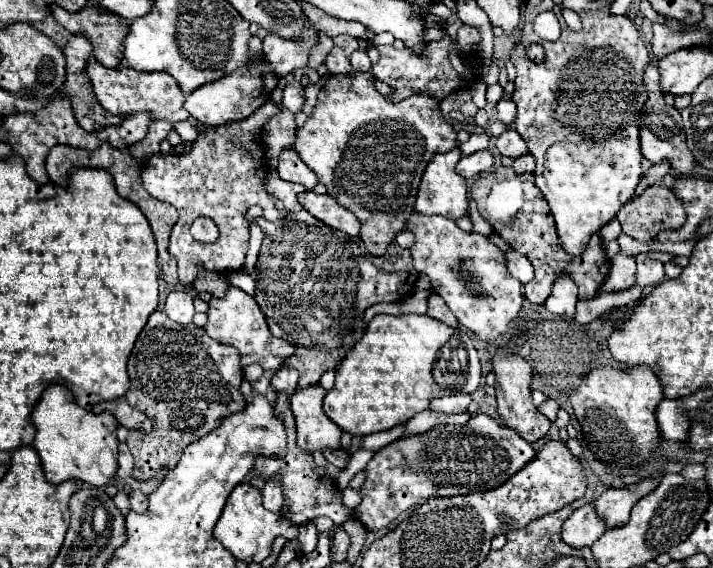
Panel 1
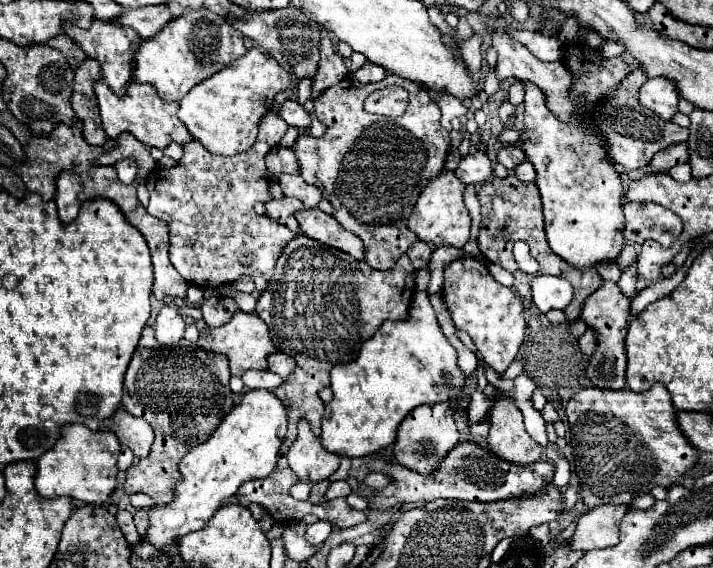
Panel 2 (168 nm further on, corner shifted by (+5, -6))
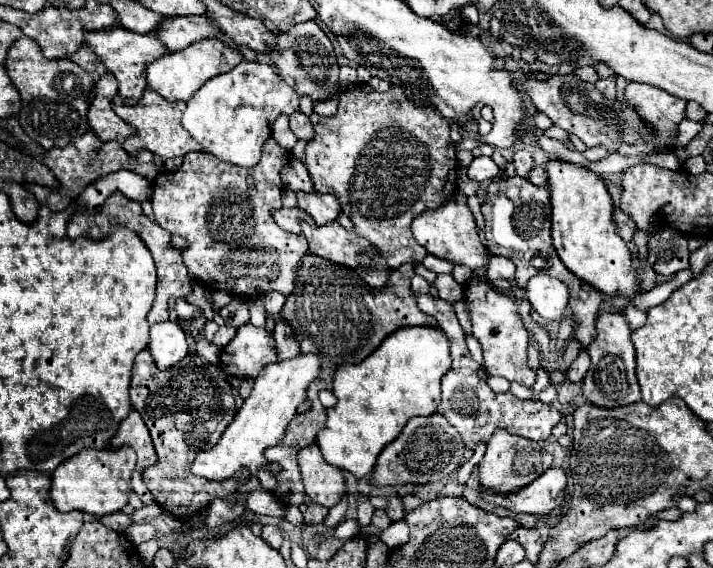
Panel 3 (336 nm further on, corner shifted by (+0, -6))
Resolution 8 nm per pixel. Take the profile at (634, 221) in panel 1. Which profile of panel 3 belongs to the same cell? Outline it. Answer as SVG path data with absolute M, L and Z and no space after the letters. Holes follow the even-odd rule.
M614 209L614 225L616 225L616 229L618 229L618 235L626 241L626 243L630 243L632 241L632 235L634 235L634 231L636 231L636 223L626 215L626 213L622 213L620 209Z

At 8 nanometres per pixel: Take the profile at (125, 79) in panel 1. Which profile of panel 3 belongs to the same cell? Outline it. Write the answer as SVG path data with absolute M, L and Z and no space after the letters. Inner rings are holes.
M148 89L144 95L142 95L142 99L140 99L140 103L138 105L124 105L124 103L120 103L120 101L116 101L114 103L114 111L126 121L126 123L130 123L132 127L136 127L136 135L132 135L132 137L128 137L126 141L124 141L124 149L128 151L128 153L138 153L138 151L142 151L142 149L148 149L148 151L152 151L154 155L160 155L162 159L166 159L166 157L184 157L186 153L190 153L190 151L202 151L202 147L190 137L190 133L182 127L182 123L180 123L180 117L182 117L182 113L184 113L184 109L186 109L186 103L184 101L166 101L164 97L160 97L158 93L154 93L152 89Z

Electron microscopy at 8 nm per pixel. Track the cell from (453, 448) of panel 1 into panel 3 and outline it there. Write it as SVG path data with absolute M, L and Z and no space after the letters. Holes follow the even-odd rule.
M548 469L534 483L520 489L514 495L496 495L492 491L482 491L482 499L494 505L502 505L514 513L532 513L532 515L550 515L556 507L564 503L566 473L562 469Z

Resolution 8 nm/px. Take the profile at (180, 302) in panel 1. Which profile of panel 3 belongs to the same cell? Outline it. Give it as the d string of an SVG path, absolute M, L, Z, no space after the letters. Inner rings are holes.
M164 321L150 327L150 345L148 345L154 365L162 371L174 367L188 355L186 333L176 321Z

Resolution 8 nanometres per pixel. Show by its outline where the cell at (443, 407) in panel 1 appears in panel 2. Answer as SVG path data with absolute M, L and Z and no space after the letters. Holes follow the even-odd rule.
M449 403L421 405L421 407L413 409L405 417L405 421L401 423L401 427L397 431L393 457L397 457L397 461L401 461L405 467L415 469L421 475L427 475L437 467L433 463L435 461L439 463L443 459L443 455L447 455L447 451L457 441L459 441L459 431L457 431L457 425L455 425L455 409Z

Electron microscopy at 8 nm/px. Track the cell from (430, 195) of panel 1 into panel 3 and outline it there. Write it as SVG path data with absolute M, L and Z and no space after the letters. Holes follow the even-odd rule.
M462 193L454 195L444 207L434 209L434 211L426 211L420 217L414 219L412 223L412 233L414 239L426 247L426 251L430 255L436 255L440 259L446 259L450 263L460 263L460 265L468 265L470 269L480 269L486 265L486 255L484 255L484 245L478 239L478 231L476 231L476 221L466 205L466 197Z

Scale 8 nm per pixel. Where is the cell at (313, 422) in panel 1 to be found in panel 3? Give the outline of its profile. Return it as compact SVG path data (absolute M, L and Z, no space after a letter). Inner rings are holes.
M304 447L298 453L298 463L302 471L302 481L306 495L312 503L334 507L346 493L342 471L328 465L318 447Z

